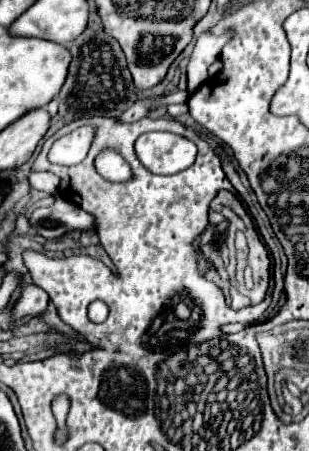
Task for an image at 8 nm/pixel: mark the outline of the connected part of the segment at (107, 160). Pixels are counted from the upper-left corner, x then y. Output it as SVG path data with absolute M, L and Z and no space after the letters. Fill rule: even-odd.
M103 149L95 157L95 169L101 177L105 177L109 181L127 181L127 179L131 179L129 165L123 161L123 157L119 153L115 155L113 149Z

